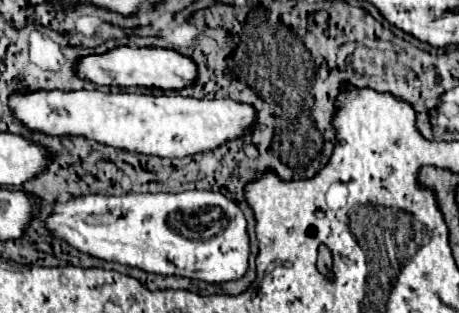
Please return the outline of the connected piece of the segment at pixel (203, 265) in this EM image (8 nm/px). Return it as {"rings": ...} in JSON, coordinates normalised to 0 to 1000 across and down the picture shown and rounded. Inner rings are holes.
{"rings":[[[399,610],[399,617],[281,617],[281,623],[172,623],[146,642],[120,642],[115,681],[98,706],[102,738],[146,770],[176,808],[298,853],[346,879],[390,879],[438,891],[451,904],[486,904],[525,891],[538,866],[542,757],[538,712],[521,661],[481,617],[464,610]]]}

